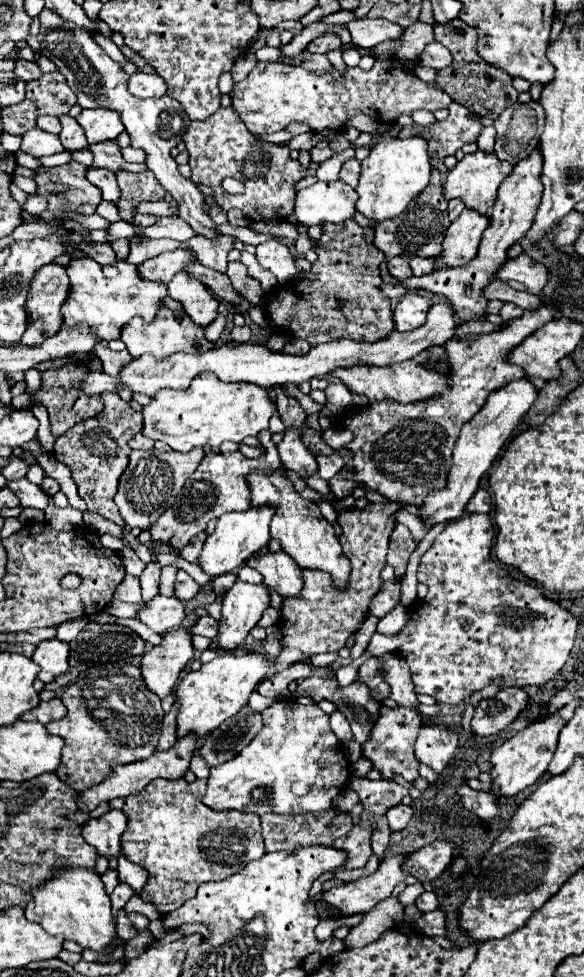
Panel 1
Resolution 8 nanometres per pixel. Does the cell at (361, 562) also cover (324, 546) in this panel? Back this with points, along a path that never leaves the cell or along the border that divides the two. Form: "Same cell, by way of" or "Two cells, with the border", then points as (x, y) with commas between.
Two cells, with the border (303, 570), (325, 571), (330, 575), (335, 588), (339, 592), (344, 592), (350, 582), (352, 564), (342, 549), (339, 537)

